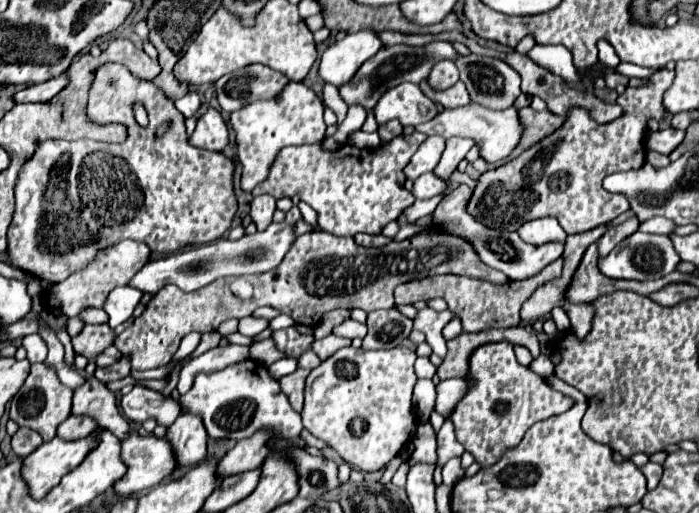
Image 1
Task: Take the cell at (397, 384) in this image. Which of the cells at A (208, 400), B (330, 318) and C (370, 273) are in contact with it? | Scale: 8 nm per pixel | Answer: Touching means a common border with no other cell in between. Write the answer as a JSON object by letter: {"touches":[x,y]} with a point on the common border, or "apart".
{"A":{"touches":[302,420]},"B":"apart","C":"apart"}

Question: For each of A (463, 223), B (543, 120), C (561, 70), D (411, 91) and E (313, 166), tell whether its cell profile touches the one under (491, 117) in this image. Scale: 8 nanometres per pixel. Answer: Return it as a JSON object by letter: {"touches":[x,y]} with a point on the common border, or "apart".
{"A":"apart","B":{"touches":[520,137]},"C":"apart","D":{"touches":[427,121]},"E":{"touches":[421,133]}}

